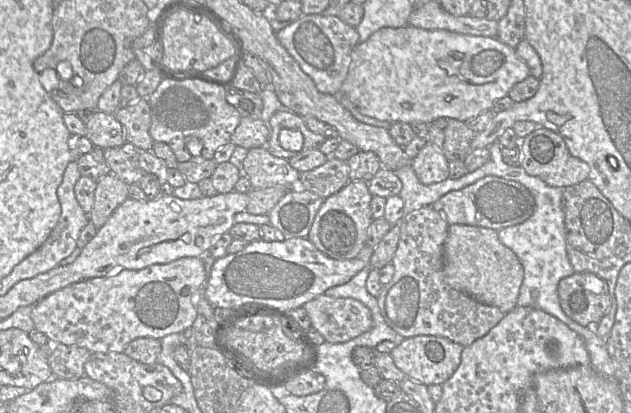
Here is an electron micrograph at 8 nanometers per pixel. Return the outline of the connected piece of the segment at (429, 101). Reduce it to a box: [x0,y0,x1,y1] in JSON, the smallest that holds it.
[334,25,530,124]

